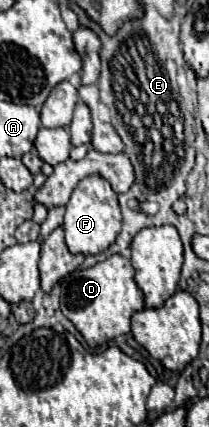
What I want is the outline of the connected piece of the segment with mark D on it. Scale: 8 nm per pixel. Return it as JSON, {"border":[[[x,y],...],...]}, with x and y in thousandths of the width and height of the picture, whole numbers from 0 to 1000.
{"border":[[[569,593],[426,630],[359,630],[321,653],[311,686],[292,691],[301,738],[388,775],[435,813],[464,813],[560,785],[617,780],[627,738],[646,728],[675,728],[684,719],[694,696],[646,663],[646,630],[627,611]]]}

